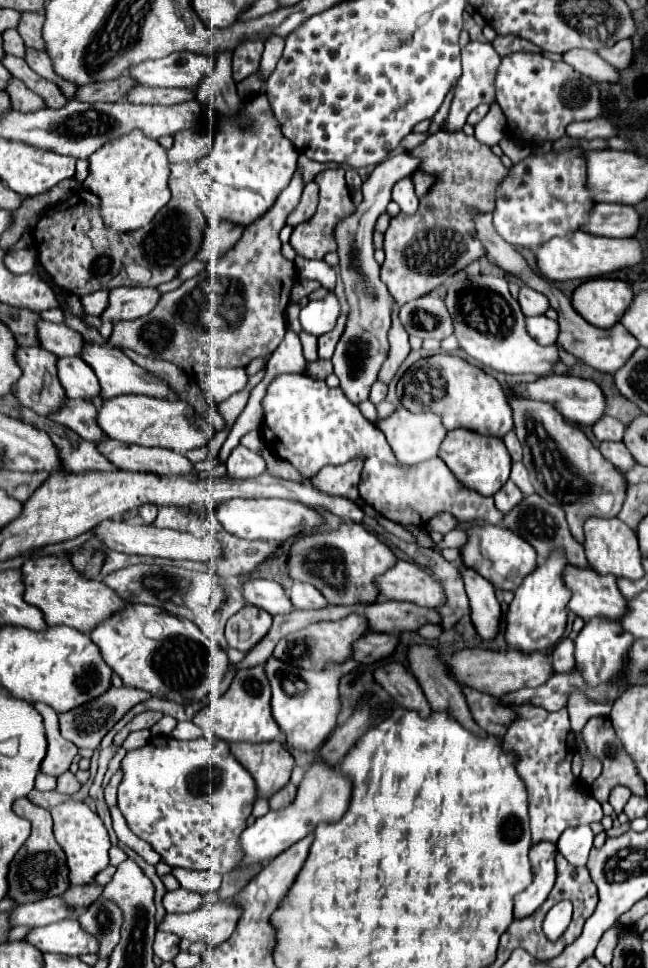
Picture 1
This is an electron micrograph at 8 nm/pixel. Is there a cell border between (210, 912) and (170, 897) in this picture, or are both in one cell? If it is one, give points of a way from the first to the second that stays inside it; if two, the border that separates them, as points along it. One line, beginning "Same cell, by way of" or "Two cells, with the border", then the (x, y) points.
Two cells, with the border (166, 913), (176, 914), (195, 911), (196, 909), (198, 909), (198, 907), (201, 907), (206, 901)

